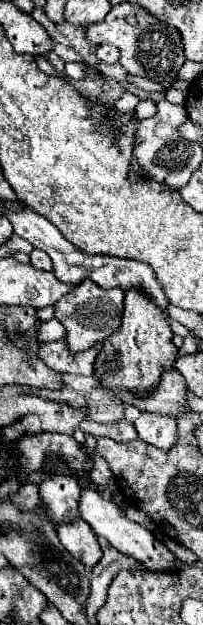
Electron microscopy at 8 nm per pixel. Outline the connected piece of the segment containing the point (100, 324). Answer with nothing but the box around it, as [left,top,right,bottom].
[56,279,124,353]

